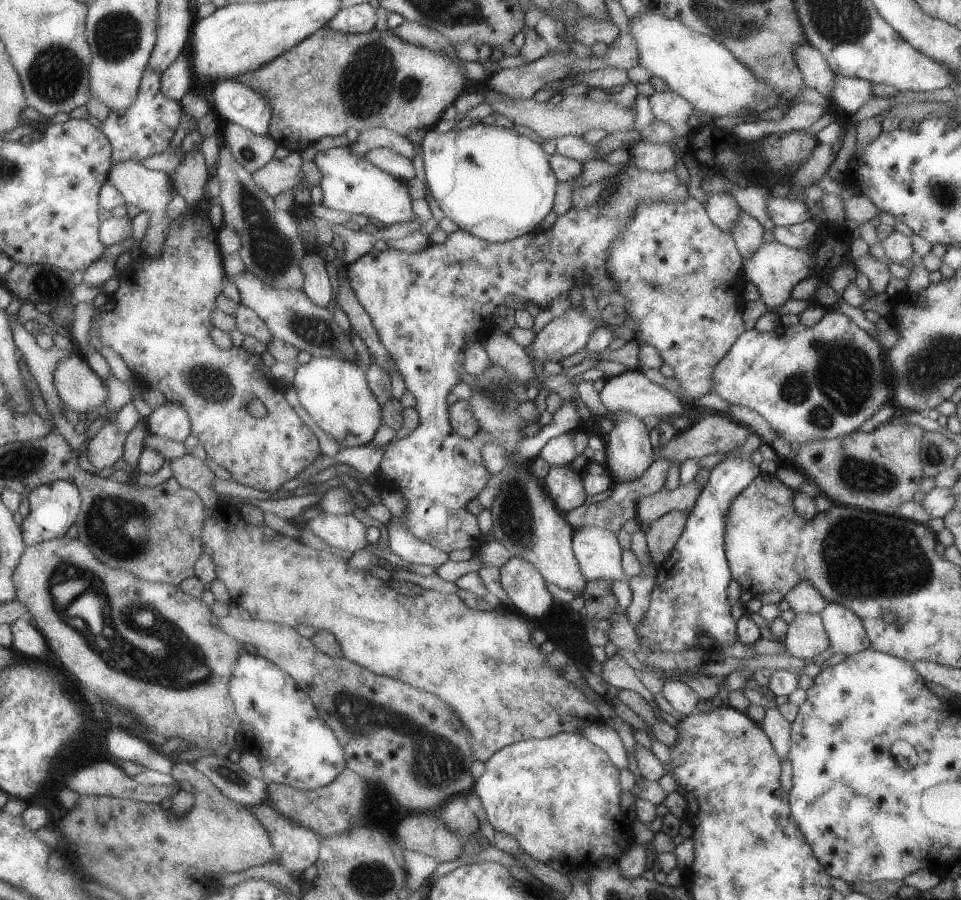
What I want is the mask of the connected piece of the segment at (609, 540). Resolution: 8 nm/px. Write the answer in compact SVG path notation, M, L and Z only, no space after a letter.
M598 527L581 528L574 533L572 542L575 557L587 581L608 579L611 581L628 582L631 579L623 571L621 561L623 550L620 547L617 533Z

